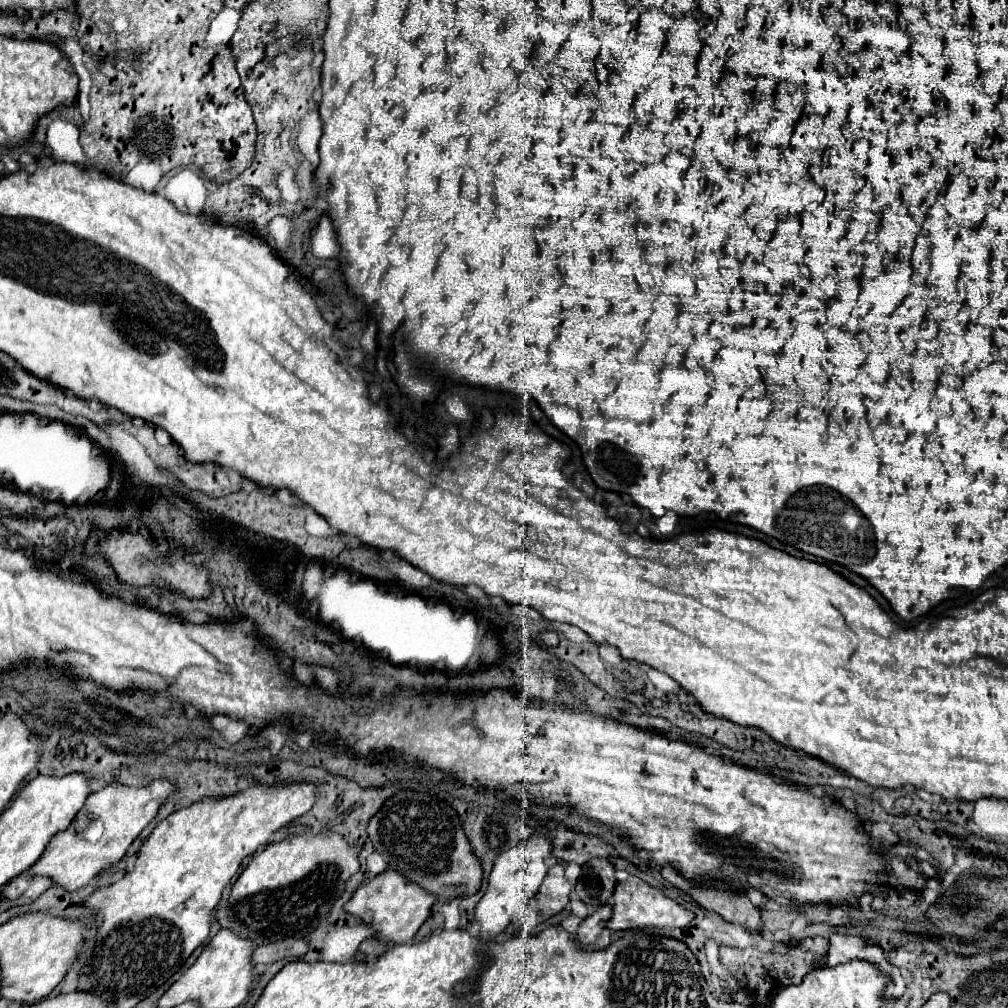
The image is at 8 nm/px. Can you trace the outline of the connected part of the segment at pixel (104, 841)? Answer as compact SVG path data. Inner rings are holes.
M153 780L145 788L115 784L91 792L81 812L77 812L73 824L65 832L57 832L57 836L53 836L49 848L45 848L37 864L29 868L29 874L45 876L67 892L79 890L125 856L131 842L157 816L157 810L173 790L175 786L171 782Z

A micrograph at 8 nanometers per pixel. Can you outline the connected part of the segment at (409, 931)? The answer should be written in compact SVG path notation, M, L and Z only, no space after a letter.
M387 870L369 880L367 884L359 886L353 898L345 904L345 910L351 916L365 922L369 928L373 928L379 940L393 944L407 944L413 940L421 924L429 918L433 902L435 902L433 896L421 892L421 888L417 888L415 884L409 884L409 880L405 880L399 872Z

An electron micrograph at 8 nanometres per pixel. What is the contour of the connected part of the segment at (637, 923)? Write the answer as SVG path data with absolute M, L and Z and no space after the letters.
M629 876L625 882L615 886L613 892L613 914L607 920L609 930L641 930L641 928L683 928L693 920L693 912L679 906L671 898L663 896L657 888L641 882L635 876Z

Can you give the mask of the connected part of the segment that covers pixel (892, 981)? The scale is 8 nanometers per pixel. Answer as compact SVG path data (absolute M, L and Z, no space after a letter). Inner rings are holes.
M893 966L893 970L885 970L885 974L889 976L889 982L885 986L883 998L899 998L905 992L905 980L903 980L901 972Z

